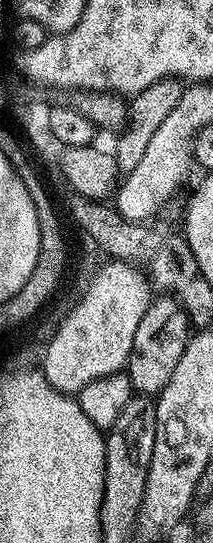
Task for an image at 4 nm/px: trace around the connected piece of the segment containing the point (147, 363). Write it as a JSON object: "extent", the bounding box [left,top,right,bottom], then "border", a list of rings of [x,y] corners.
{"extent":[125,298,189,397],"border":[[[156,298],[152,302],[145,317],[141,317],[141,325],[137,325],[133,349],[127,358],[125,374],[131,382],[132,392],[148,397],[158,396],[169,377],[173,377],[173,369],[177,369],[177,361],[181,361],[181,353],[187,348],[187,327],[189,328],[187,314],[174,298]]]}

